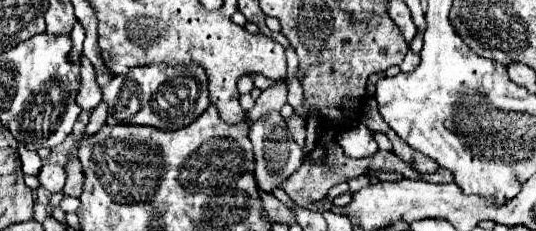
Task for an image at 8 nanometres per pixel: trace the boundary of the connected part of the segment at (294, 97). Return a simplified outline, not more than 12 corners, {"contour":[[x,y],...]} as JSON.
{"contour":[[287,47],[289,105],[301,107],[301,83],[297,79],[297,53]]}

